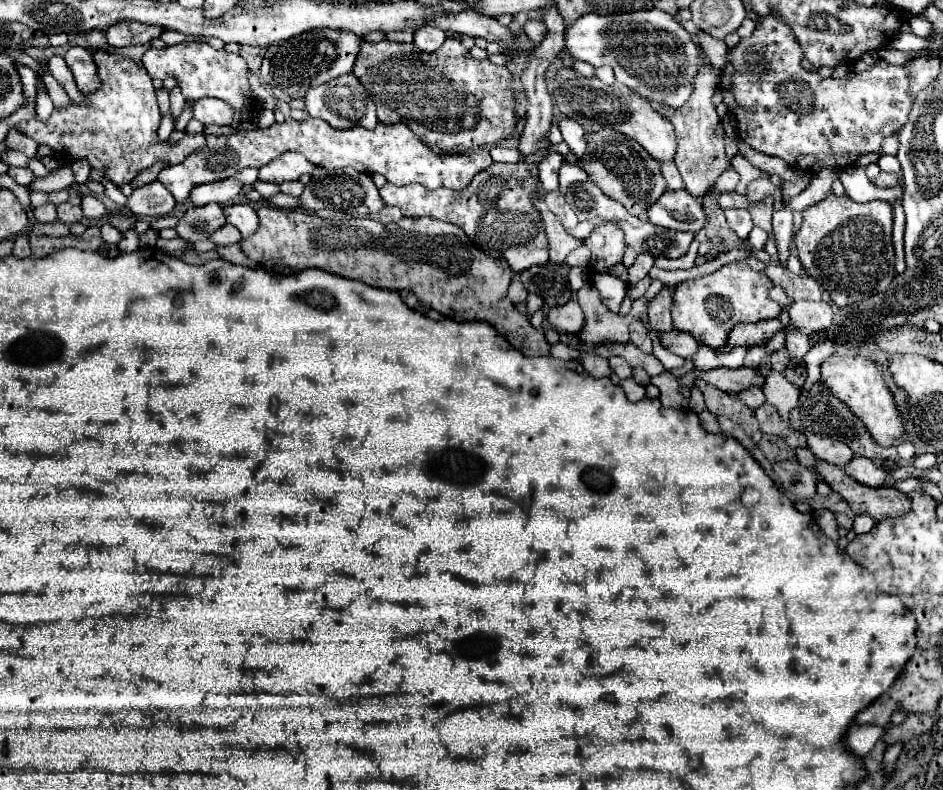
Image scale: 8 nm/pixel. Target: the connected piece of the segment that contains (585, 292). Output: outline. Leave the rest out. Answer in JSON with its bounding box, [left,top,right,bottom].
[578,284,650,346]

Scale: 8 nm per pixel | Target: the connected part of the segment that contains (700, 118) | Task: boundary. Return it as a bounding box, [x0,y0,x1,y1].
[670,50,730,198]

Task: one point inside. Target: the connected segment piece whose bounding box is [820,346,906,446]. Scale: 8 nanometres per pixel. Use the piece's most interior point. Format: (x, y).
(857, 382)

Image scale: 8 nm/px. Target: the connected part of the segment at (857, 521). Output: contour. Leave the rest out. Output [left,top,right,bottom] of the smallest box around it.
[852,516,874,534]

